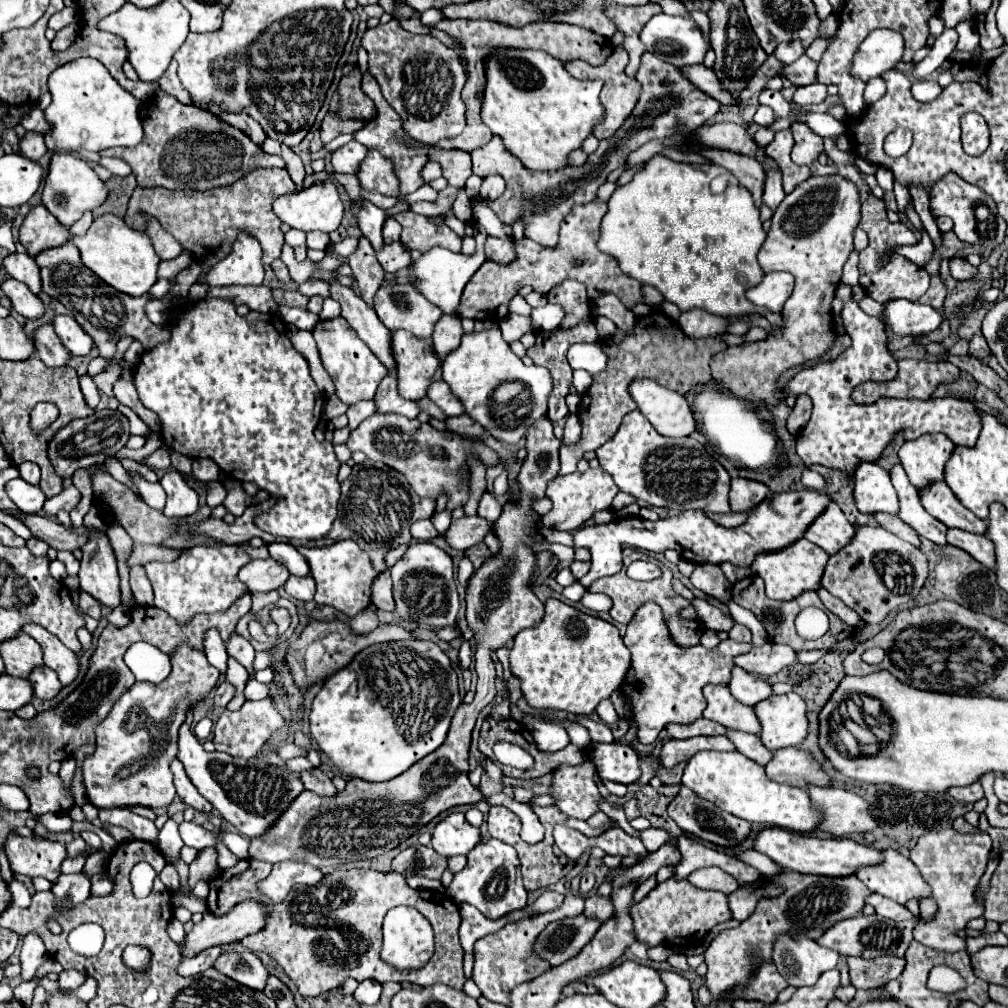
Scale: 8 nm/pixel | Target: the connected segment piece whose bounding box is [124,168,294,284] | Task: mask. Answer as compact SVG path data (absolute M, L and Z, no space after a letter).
M266 168L254 170L248 176L236 180L224 188L212 188L206 192L196 190L166 190L166 188L142 188L138 186L130 198L128 212L124 222L134 230L146 230L146 216L152 216L160 222L160 226L170 232L186 250L192 252L194 260L202 262L204 272L200 274L200 284L204 282L206 272L222 260L224 254L232 250L240 232L254 236L262 246L262 264L272 264L280 258L284 232L280 230L282 220L272 212L272 200L282 194L294 192L294 182L290 180L284 168Z

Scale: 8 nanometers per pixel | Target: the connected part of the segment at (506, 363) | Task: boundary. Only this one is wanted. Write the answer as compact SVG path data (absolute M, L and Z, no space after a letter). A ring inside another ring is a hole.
M496 328L464 334L462 344L442 362L442 378L462 400L466 414L480 422L490 436L506 444L516 444L520 438L524 438L528 426L544 418L548 412L548 396L552 390L550 372L540 366L526 366L510 350L508 342L504 342L500 330ZM504 382L522 382L530 390L530 396L514 396L502 404L496 402L494 390Z

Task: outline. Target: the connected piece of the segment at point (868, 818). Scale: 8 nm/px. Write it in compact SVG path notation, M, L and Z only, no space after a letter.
M810 786L808 790L812 804L824 812L824 822L820 824L820 830L836 838L844 838L854 832L872 832L878 826L878 820L872 816L868 802L858 794L836 786Z

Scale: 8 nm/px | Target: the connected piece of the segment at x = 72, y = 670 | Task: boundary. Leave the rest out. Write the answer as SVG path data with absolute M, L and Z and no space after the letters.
M26 624L24 632L28 636L32 636L42 646L42 650L44 650L44 664L58 674L60 682L64 686L72 684L76 680L76 676L78 676L78 670L80 670L78 656L72 654L54 634L50 634L40 624Z

